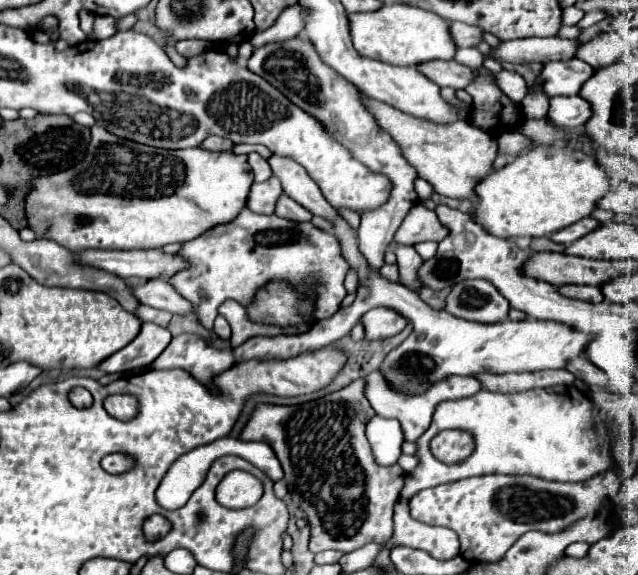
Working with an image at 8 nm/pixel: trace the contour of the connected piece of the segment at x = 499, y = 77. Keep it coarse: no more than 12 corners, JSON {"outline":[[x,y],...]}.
{"outline":[[515,71],[495,73],[495,83],[515,103],[529,91]]}

